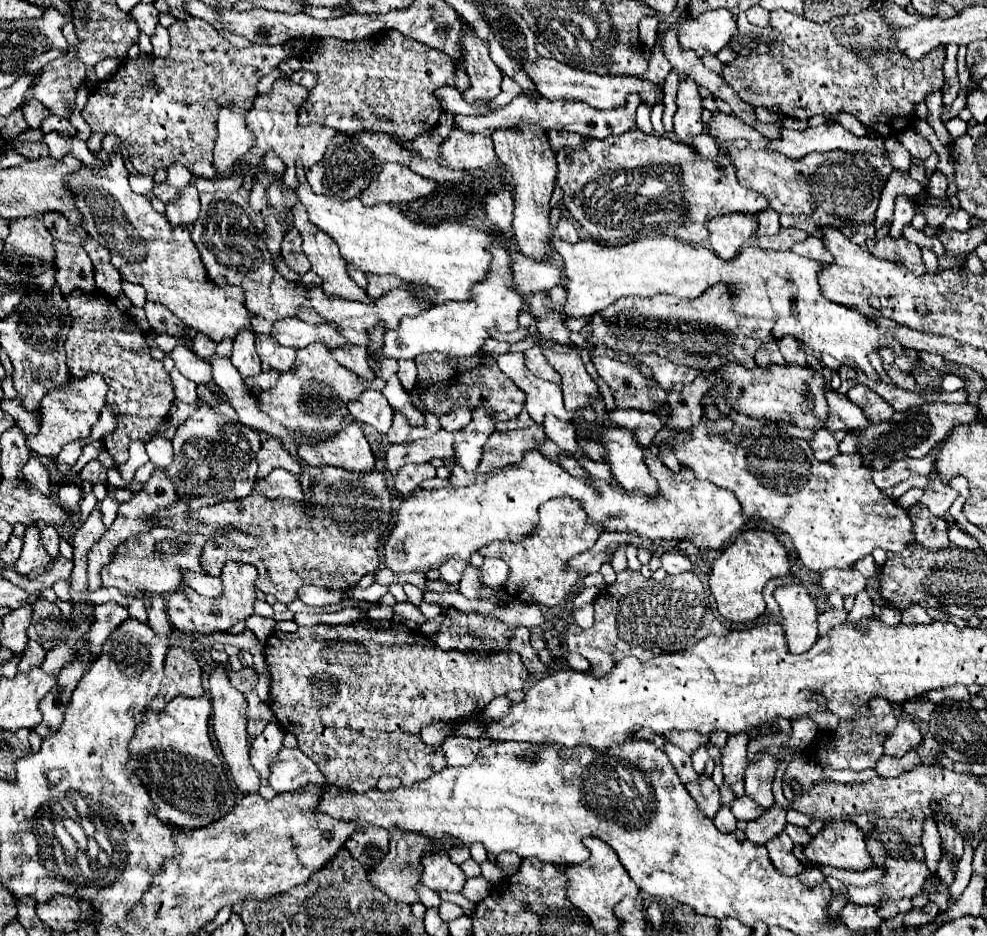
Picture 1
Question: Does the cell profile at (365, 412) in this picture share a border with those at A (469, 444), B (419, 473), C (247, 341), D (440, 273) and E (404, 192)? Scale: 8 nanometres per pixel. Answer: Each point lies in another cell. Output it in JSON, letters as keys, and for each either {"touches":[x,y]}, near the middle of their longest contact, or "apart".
{"A":"apart","B":"apart","C":"apart","D":"apart","E":"apart"}

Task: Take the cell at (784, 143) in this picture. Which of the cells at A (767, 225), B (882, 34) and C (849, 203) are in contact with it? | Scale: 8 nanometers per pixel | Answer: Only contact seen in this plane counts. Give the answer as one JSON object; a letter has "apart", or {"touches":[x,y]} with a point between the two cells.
{"A":"apart","B":{"touches":[876,135]},"C":{"touches":[811,152]}}

